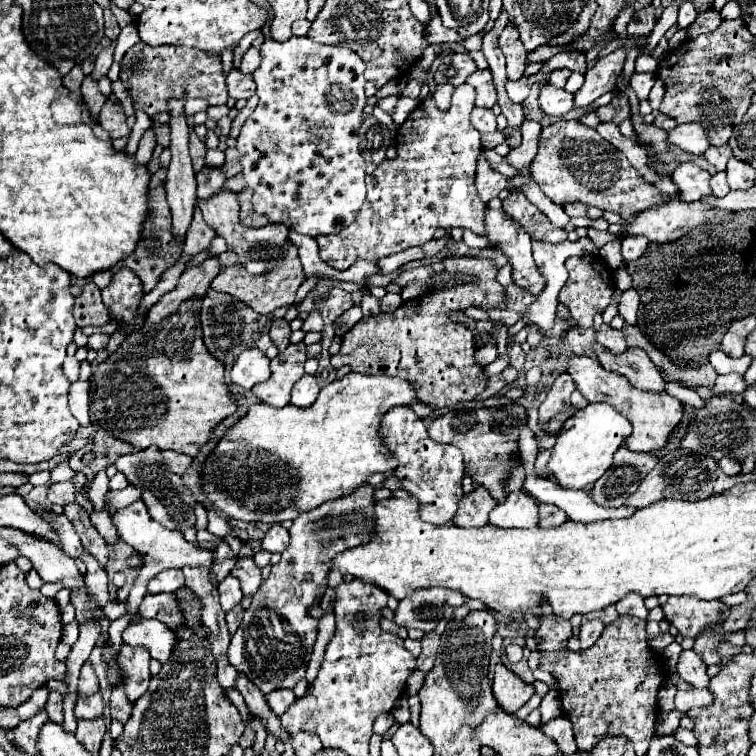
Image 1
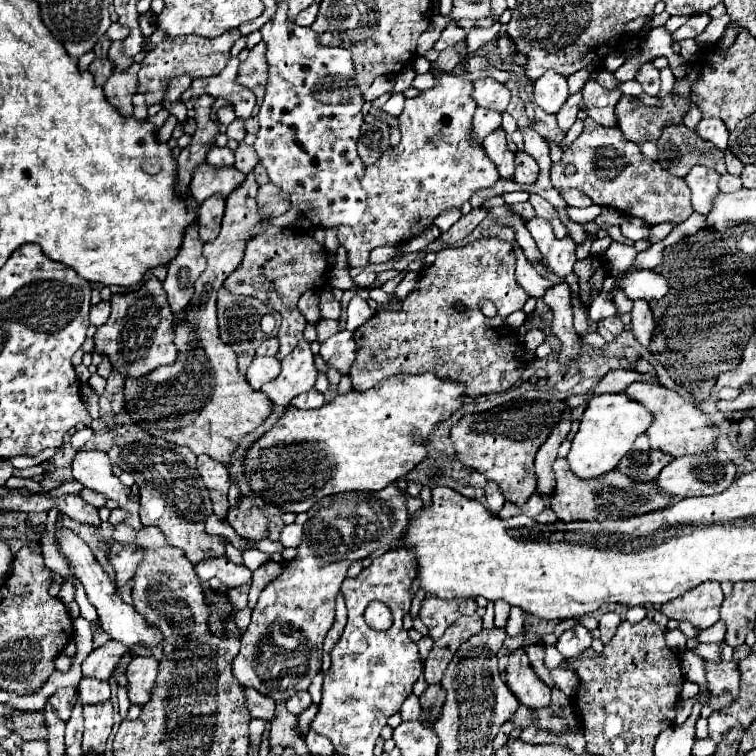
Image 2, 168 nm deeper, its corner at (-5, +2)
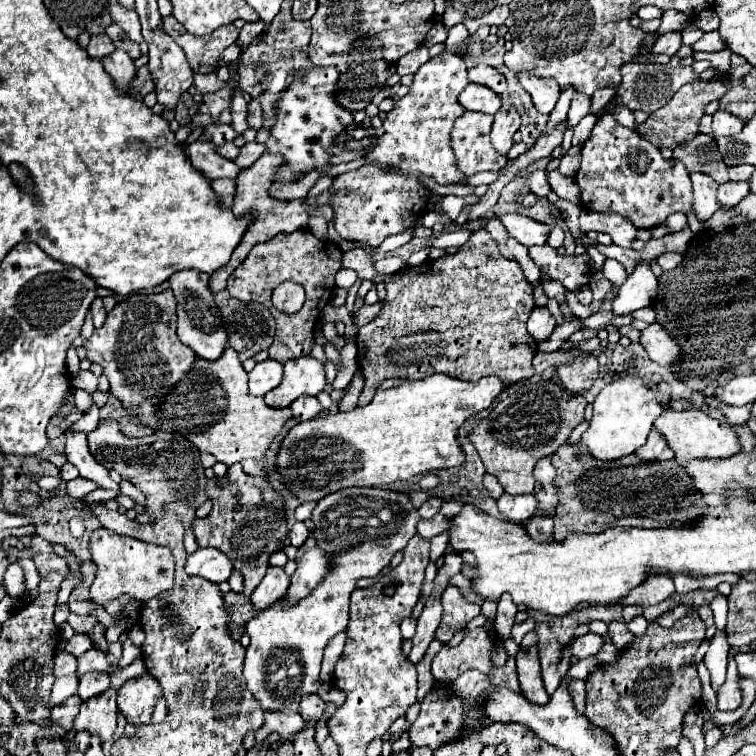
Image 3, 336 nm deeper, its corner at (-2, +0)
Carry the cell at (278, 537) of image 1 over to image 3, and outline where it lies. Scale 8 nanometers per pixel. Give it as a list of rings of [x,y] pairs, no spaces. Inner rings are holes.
[[[298,521],[298,523],[292,527],[292,531],[290,531],[290,543],[292,543],[294,547],[300,547],[300,545],[308,539],[308,535],[310,535],[308,527]]]

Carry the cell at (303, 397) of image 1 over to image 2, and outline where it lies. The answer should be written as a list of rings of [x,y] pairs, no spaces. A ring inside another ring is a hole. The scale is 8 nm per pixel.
[[[311,389],[311,391],[299,395],[299,397],[295,397],[295,399],[291,401],[291,405],[293,405],[293,407],[299,407],[299,409],[317,409],[317,407],[321,407],[323,403],[325,403],[323,393],[319,393],[317,389]]]

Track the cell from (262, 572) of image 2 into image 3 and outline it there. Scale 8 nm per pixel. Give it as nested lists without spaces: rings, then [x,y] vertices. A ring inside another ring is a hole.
[[[270,567],[262,583],[252,593],[252,605],[256,611],[264,611],[270,605],[274,605],[280,597],[286,595],[290,585],[290,577],[280,567]]]

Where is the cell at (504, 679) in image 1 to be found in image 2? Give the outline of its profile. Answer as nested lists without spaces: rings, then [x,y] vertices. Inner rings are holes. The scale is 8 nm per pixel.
[[[517,649],[509,655],[507,663],[507,687],[515,693],[517,701],[529,709],[539,709],[549,705],[551,689],[531,671],[527,655],[523,649]]]

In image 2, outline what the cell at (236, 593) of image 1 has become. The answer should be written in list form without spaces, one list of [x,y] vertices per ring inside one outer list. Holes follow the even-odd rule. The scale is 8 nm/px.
[[[215,557],[215,559],[207,559],[203,563],[194,565],[195,573],[203,582],[207,582],[212,577],[217,577],[227,589],[233,587],[241,587],[251,579],[251,571],[243,565],[235,565],[231,561],[227,561],[225,557]]]

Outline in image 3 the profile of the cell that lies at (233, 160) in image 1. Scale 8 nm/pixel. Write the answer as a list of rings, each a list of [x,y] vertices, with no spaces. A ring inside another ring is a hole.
[[[246,143],[246,145],[240,149],[240,155],[234,159],[234,163],[236,163],[240,169],[246,169],[246,167],[250,167],[264,151],[266,151],[266,147],[260,145],[260,143]]]

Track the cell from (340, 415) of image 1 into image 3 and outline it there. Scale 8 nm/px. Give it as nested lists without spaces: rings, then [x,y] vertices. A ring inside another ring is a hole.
[[[430,375],[418,381],[388,379],[376,391],[370,405],[356,407],[348,413],[338,411],[326,417],[320,415],[312,421],[302,421],[292,427],[284,437],[282,449],[278,453],[278,473],[284,477],[288,489],[296,493],[300,503],[306,503],[320,501],[328,493],[346,487],[376,487],[400,479],[410,479],[420,473],[458,467],[466,461],[466,453],[458,443],[458,429],[472,415],[488,409],[502,393],[502,389],[504,381],[498,377],[484,377],[478,383],[452,379],[450,375]]]

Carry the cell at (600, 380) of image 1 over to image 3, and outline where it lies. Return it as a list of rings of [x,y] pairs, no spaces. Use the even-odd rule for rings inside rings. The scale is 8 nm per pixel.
[[[666,407],[662,417],[658,417],[654,427],[668,439],[670,449],[676,453],[676,461],[682,465],[686,465],[694,459],[732,457],[732,455],[740,453],[740,449],[742,449],[740,439],[736,435],[736,429],[726,421],[712,419],[704,411],[672,411],[670,407]]]

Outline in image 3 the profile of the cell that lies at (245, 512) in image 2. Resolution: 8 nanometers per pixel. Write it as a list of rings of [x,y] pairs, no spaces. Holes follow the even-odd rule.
[[[236,463],[236,465],[230,465],[226,475],[224,477],[218,477],[216,481],[208,481],[206,485],[206,495],[208,491],[214,491],[210,495],[210,501],[212,501],[212,511],[208,517],[204,519],[196,519],[192,529],[194,529],[194,535],[196,535],[196,541],[200,547],[216,547],[218,551],[222,551],[232,563],[234,563],[234,569],[242,573],[244,577],[244,595],[250,597],[252,591],[258,587],[258,583],[264,579],[266,575],[266,569],[270,567],[268,559],[272,553],[284,549],[286,545],[286,539],[288,539],[288,527],[286,527],[286,511],[284,511],[284,501],[282,501],[282,495],[270,485],[268,479],[264,477],[250,477],[242,471],[242,465]]]

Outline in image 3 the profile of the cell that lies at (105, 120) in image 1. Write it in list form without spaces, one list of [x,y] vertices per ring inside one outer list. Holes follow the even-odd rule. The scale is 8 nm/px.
[[[114,49],[108,57],[102,59],[102,63],[104,63],[104,69],[110,73],[110,77],[114,79],[116,87],[120,87],[120,89],[130,87],[134,75],[136,75],[136,67],[128,53],[124,53],[122,49]]]

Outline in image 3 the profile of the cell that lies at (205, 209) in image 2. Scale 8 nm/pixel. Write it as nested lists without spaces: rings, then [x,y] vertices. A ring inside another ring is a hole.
[[[214,179],[212,189],[218,193],[224,207],[232,205],[232,199],[234,199],[234,193],[236,193],[236,181],[234,179]]]

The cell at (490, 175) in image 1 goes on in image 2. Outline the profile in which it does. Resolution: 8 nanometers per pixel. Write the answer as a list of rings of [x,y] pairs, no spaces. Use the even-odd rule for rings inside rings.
[[[497,129],[483,139],[483,149],[487,157],[495,163],[501,179],[513,179],[513,153],[505,145],[505,131]]]

